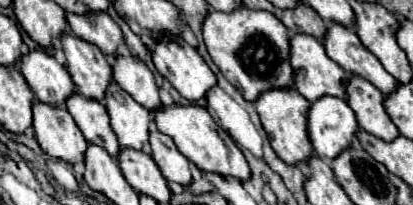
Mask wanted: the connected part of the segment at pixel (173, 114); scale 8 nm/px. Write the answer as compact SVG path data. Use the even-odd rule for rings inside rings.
M161 104L161 108L157 108L155 112L151 112L159 132L171 136L177 144L177 148L181 150L183 156L187 156L199 170L205 172L217 172L221 176L235 176L237 180L245 180L249 178L249 164L243 156L243 152L237 148L237 144L231 140L231 136L223 136L221 128L215 124L215 120L211 120L209 112L199 106L199 104L171 104L165 106Z

